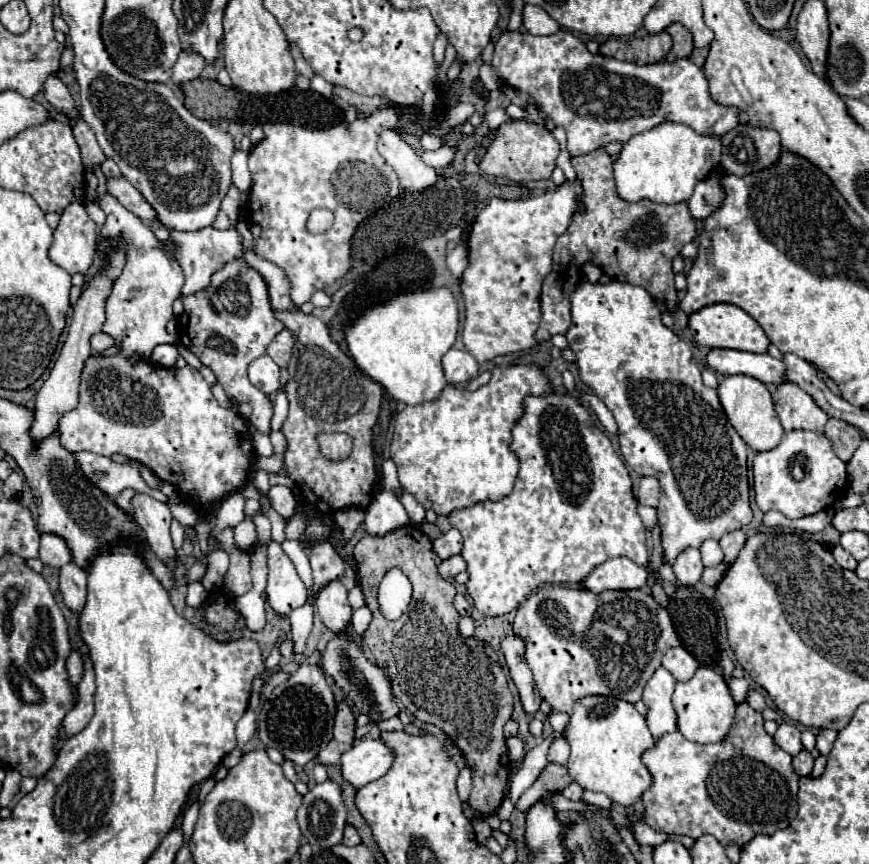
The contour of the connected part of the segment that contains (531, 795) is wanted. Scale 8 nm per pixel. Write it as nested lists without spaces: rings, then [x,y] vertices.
[[[547,764],[543,768],[543,772],[539,774],[539,778],[535,780],[535,784],[519,798],[519,802],[515,806],[519,810],[527,812],[541,796],[545,796],[549,792],[561,792],[571,782],[573,780],[571,780],[571,776],[569,776],[569,772],[567,772],[565,766],[561,766],[561,764]]]

